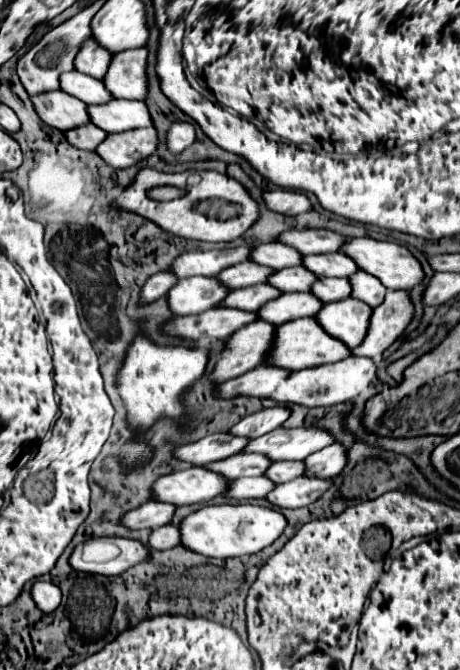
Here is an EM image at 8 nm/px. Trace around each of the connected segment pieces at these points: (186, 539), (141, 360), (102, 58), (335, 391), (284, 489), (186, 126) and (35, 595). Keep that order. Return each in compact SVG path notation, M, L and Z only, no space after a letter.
M210 504L200 508L198 512L186 516L180 522L182 532L182 546L208 556L208 558L232 558L232 556L246 556L260 552L262 548L270 546L286 528L286 518L268 506L256 504Z
M136 336L134 344L128 350L126 362L120 368L118 376L116 376L116 386L118 392L128 408L128 426L134 432L144 432L148 430L160 416L170 416L170 418L180 418L184 412L184 406L180 404L180 394L184 392L184 388L188 388L194 380L198 380L204 370L206 370L206 362L208 362L208 354L204 348L162 348L152 344L148 338L144 336Z
M84 42L82 50L78 50L78 58L74 58L74 68L92 78L102 78L110 64L110 52L96 42Z
M344 358L340 362L334 364L324 364L324 366L316 366L316 368L306 368L300 372L292 372L290 378L286 378L286 382L282 382L278 386L278 390L274 390L274 394L266 396L278 404L300 404L306 408L314 408L314 406L334 406L340 402L348 402L352 398L356 398L362 390L366 390L366 386L370 386L376 378L374 374L374 362L370 358Z
M306 476L294 478L270 490L270 494L266 494L266 500L278 508L302 508L316 502L330 486L332 486L332 480L306 478Z
M174 122L166 134L166 146L172 154L180 154L196 140L194 126L190 122Z
M36 580L32 586L32 600L36 602L36 606L42 612L54 612L60 606L60 588L54 586L52 582L44 582L44 580Z

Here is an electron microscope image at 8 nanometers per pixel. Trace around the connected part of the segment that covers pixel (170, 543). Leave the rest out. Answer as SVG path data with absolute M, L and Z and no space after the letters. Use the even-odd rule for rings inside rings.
M160 526L150 534L150 548L152 550L170 550L180 544L180 532L176 526Z

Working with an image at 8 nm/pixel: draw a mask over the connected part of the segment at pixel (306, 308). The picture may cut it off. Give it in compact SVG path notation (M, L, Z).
M294 292L282 294L282 298L274 298L274 302L266 302L266 306L258 308L258 316L264 322L274 322L274 326L280 326L296 318L316 316L320 308L322 302L310 292Z

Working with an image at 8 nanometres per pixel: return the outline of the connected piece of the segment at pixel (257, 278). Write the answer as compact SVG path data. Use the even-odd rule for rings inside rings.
M242 262L242 266L230 266L218 274L218 282L224 282L222 286L230 286L230 290L246 288L254 284L262 284L268 280L268 276L274 270L268 266L260 266L254 262Z

